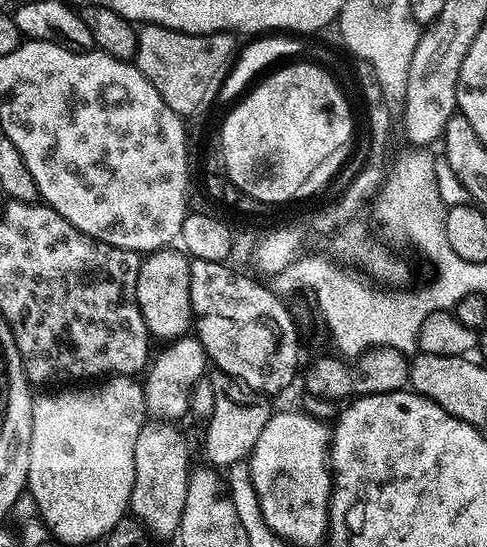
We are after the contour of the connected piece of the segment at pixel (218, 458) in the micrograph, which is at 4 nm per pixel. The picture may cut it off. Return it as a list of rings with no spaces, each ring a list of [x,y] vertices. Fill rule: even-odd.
[[[216,372],[211,375],[211,378],[214,398],[204,434],[204,454],[209,465],[216,468],[219,468],[218,466],[229,468],[249,457],[261,431],[267,425],[272,406],[265,401],[267,400],[265,397],[249,396],[247,391],[226,373]]]

